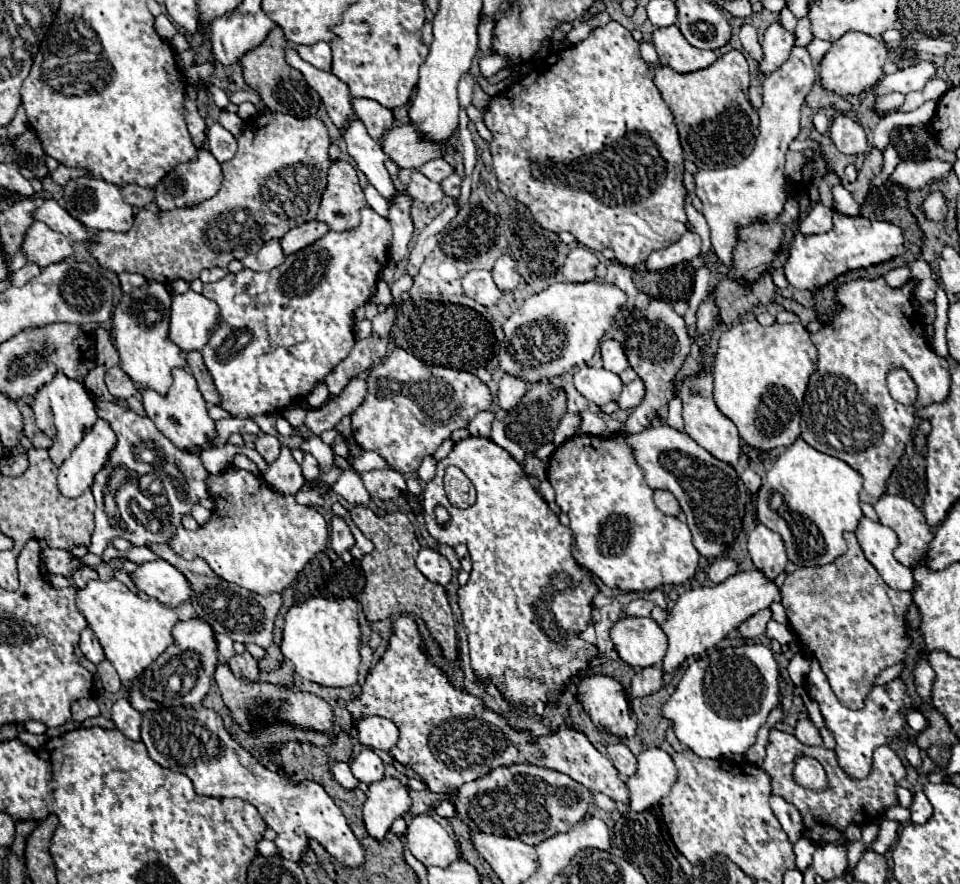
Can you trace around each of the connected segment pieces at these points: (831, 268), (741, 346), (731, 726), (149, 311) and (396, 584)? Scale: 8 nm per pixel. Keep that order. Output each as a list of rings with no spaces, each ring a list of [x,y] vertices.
[[[834,212],[834,226],[826,234],[802,236],[796,234],[790,246],[790,256],[784,264],[784,274],[790,286],[798,290],[818,290],[830,280],[850,270],[868,268],[904,254],[904,230],[886,220],[868,220],[864,216],[846,216]]]
[[[742,320],[730,326],[714,356],[714,402],[738,428],[740,438],[758,450],[782,450],[792,446],[800,434],[800,410],[810,374],[816,370],[816,346],[802,324],[760,326],[756,320]]]
[[[746,644],[746,646],[738,646],[738,648],[724,648],[724,650],[716,650],[712,654],[708,654],[706,658],[700,658],[700,660],[694,660],[688,664],[688,672],[684,672],[682,680],[678,682],[674,694],[668,698],[668,702],[664,704],[664,718],[668,718],[674,726],[674,732],[678,736],[678,740],[682,744],[686,744],[694,754],[698,754],[700,758],[722,758],[722,756],[728,756],[728,754],[744,754],[756,740],[756,732],[758,728],[766,722],[766,716],[768,712],[780,702],[780,688],[778,688],[778,662],[774,660],[774,654],[770,648],[762,646],[762,644]]]
[[[150,280],[146,286],[124,294],[112,314],[112,324],[116,328],[114,344],[118,348],[124,374],[134,382],[136,388],[148,388],[160,396],[166,396],[172,384],[172,368],[186,368],[186,352],[168,338],[170,300],[172,296],[168,288]]]
[[[354,506],[350,510],[350,516],[354,524],[374,542],[374,552],[366,554],[360,562],[364,576],[366,576],[366,588],[360,596],[362,612],[368,622],[386,620],[392,614],[414,614],[420,616],[430,630],[432,638],[442,650],[442,656],[448,662],[454,662],[458,658],[458,638],[454,630],[454,618],[448,604],[448,596],[444,586],[432,584],[414,564],[416,554],[420,550],[420,544],[414,534],[414,526],[402,512],[392,512],[386,516],[376,516],[366,506]]]

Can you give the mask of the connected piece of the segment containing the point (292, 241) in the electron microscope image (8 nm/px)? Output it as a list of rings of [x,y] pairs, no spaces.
[[[312,220],[306,222],[302,226],[296,226],[292,230],[288,230],[282,238],[282,250],[284,254],[294,254],[296,250],[302,250],[304,246],[310,246],[312,242],[316,242],[318,238],[322,238],[328,232],[328,226],[324,222]]]

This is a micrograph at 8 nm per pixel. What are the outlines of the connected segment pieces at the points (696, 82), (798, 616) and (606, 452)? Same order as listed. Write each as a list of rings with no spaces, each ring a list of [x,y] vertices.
[[[730,50],[722,58],[718,58],[712,66],[692,74],[676,74],[666,66],[658,66],[654,70],[654,82],[664,102],[670,106],[674,114],[674,122],[680,134],[680,144],[684,148],[686,160],[692,160],[702,170],[726,168],[740,164],[754,150],[754,142],[758,136],[758,112],[748,100],[748,62],[742,56],[742,52]]]
[[[852,532],[844,534],[848,552],[820,568],[798,568],[788,574],[780,592],[788,622],[804,646],[804,654],[820,658],[820,666],[842,706],[860,710],[878,674],[900,662],[912,640],[906,636],[910,592],[892,590],[864,558]]]
[[[624,434],[568,438],[548,462],[548,480],[556,490],[556,504],[570,518],[576,560],[606,586],[644,592],[664,584],[682,584],[694,576],[700,556],[692,546],[690,530],[654,506],[644,470],[634,460]]]

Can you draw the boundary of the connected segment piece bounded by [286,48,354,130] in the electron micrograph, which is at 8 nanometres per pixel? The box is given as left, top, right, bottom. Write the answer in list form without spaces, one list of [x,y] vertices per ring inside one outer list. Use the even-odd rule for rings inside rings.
[[[294,48],[286,50],[286,58],[288,58],[288,64],[300,70],[306,76],[306,82],[320,94],[332,122],[340,130],[348,128],[348,122],[354,116],[352,104],[350,104],[350,88],[340,78],[336,78],[332,72],[316,70],[312,64],[304,62]]]

